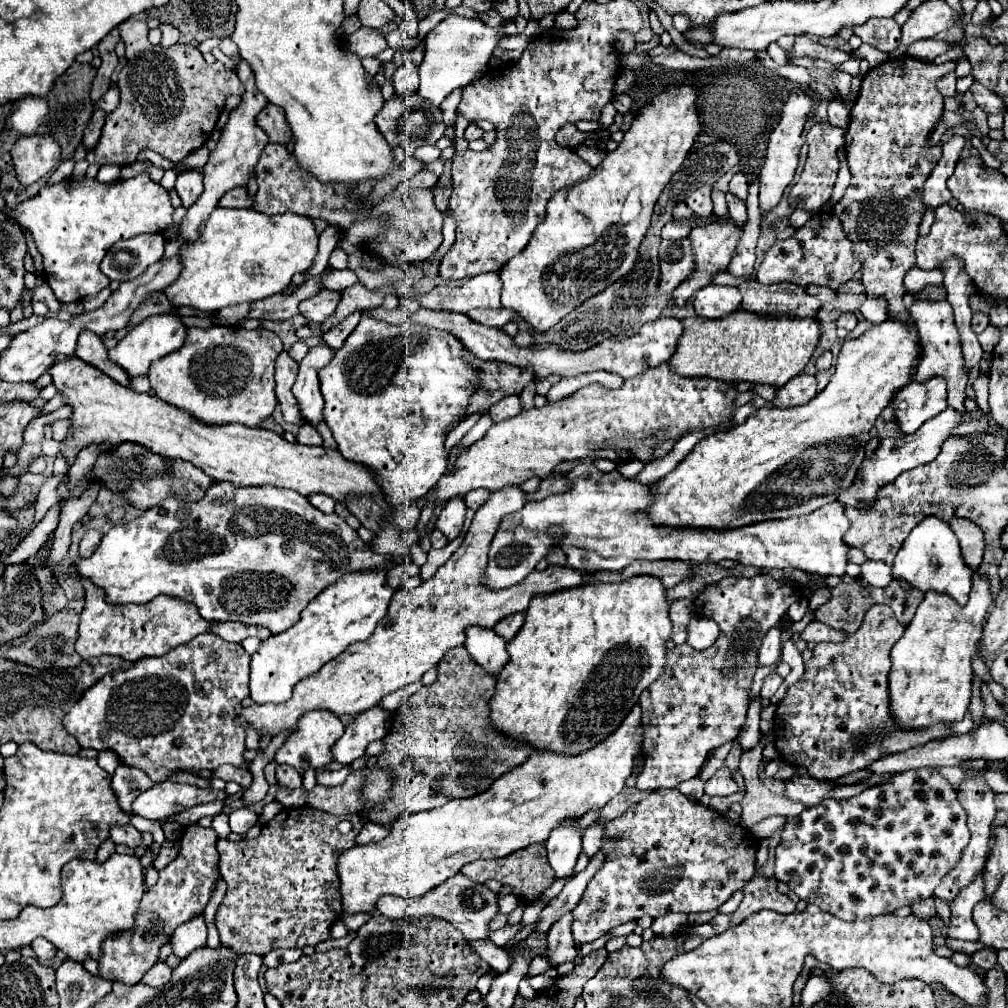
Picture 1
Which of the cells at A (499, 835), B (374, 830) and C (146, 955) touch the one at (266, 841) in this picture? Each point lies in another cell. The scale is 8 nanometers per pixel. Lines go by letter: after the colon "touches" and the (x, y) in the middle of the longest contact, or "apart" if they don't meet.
A: touches (339, 877)
B: touches (358, 832)
C: touches (219, 858)

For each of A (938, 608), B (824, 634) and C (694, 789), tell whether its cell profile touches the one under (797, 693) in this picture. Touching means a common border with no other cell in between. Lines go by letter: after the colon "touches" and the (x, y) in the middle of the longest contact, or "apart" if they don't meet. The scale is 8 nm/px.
A: touches (890, 698)
B: touches (834, 642)
C: apart

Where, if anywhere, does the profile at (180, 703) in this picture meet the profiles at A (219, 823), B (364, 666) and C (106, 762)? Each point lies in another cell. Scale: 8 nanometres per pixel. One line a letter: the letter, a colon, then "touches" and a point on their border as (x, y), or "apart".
A: apart
B: touches (239, 722)
C: touches (112, 751)

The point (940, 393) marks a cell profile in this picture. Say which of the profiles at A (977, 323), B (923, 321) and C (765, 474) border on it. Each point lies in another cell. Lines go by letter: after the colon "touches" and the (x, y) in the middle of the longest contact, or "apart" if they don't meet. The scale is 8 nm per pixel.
A: apart
B: touches (939, 377)
C: touches (898, 390)

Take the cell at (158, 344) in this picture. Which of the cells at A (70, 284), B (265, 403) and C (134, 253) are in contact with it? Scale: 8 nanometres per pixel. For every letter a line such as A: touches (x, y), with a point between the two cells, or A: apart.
A: apart
B: touches (170, 352)
C: apart

